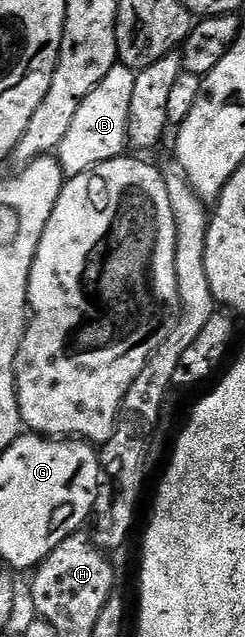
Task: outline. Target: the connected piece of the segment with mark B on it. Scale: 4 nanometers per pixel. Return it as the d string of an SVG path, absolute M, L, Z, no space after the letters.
M120 65L111 69L87 97L83 97L83 105L79 105L75 118L71 120L71 129L67 129L67 137L58 145L55 158L61 164L61 172L66 177L79 173L87 173L95 165L103 165L103 161L120 159L126 154L129 142L129 114L131 113L131 93L135 89L135 73L130 67Z

